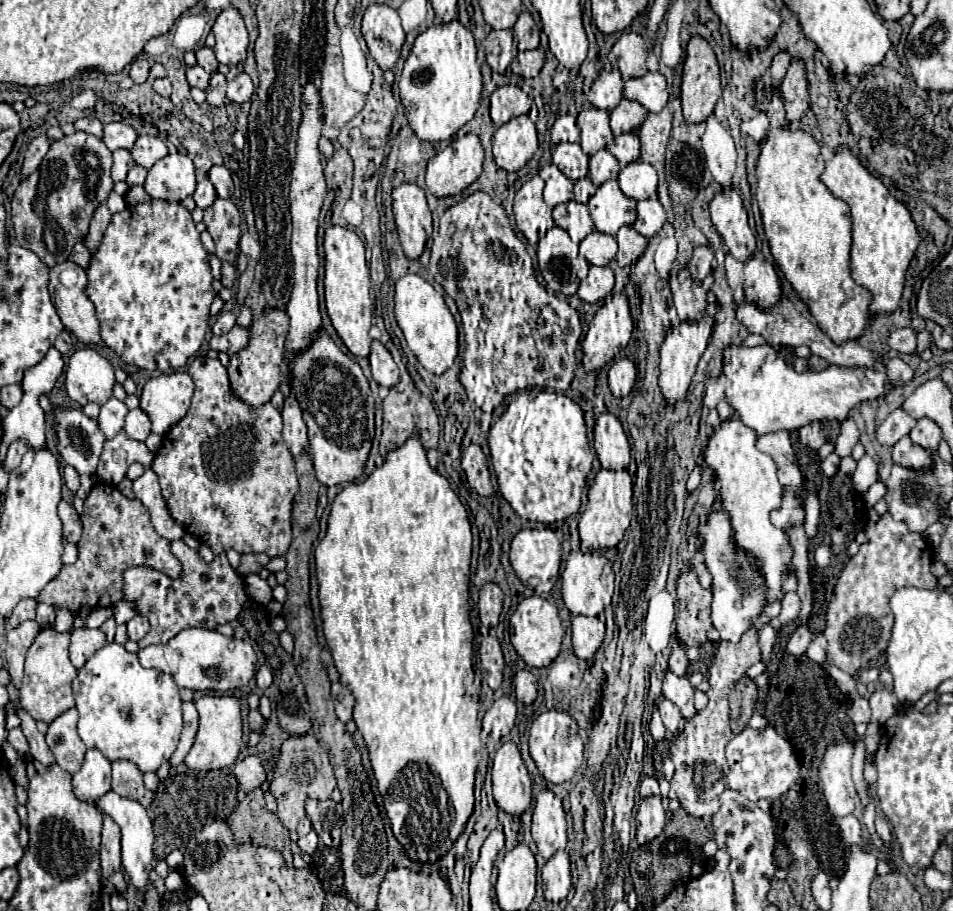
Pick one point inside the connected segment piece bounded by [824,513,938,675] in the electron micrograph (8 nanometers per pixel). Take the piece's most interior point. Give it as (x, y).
(858, 622)

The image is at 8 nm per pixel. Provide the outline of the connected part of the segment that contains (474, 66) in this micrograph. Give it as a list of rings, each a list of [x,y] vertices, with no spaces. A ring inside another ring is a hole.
[[[458,19],[450,23],[434,23],[420,33],[404,63],[400,81],[400,99],[408,125],[424,141],[450,139],[464,123],[468,123],[482,93],[482,73],[476,61],[476,43],[470,29]]]

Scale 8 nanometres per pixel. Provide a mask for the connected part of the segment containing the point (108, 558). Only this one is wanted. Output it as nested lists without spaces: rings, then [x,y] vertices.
[[[96,483],[84,501],[80,515],[84,531],[78,541],[78,561],[64,565],[40,593],[38,601],[64,607],[78,617],[80,609],[112,607],[122,599],[122,571],[124,567],[146,565],[166,573],[170,579],[182,577],[182,565],[170,551],[170,541],[160,537],[152,523],[150,513],[140,501],[124,497],[116,487]]]

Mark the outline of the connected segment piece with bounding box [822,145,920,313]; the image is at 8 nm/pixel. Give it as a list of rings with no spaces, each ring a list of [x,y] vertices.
[[[840,145],[836,155],[830,161],[826,161],[822,181],[838,199],[850,205],[852,279],[872,293],[874,301],[870,305],[870,311],[872,313],[896,311],[900,305],[908,265],[920,243],[920,235],[916,231],[910,211],[890,195],[888,187],[862,165],[862,161],[850,151],[848,145]]]

